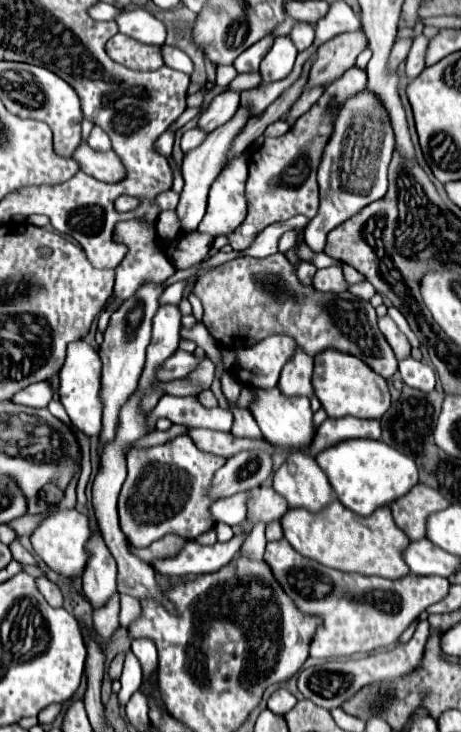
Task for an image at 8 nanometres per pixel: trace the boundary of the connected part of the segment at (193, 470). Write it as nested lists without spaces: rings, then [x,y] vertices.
[[[179,435],[163,445],[149,447],[149,449],[131,449],[127,453],[127,479],[123,483],[119,495],[119,521],[121,531],[127,535],[129,543],[135,547],[149,547],[153,541],[163,539],[169,533],[177,533],[183,539],[195,539],[201,533],[209,531],[215,521],[209,513],[209,507],[215,499],[207,499],[207,487],[211,487],[211,479],[219,467],[223,467],[227,459],[217,457],[213,453],[199,451],[195,443],[187,435]]]

